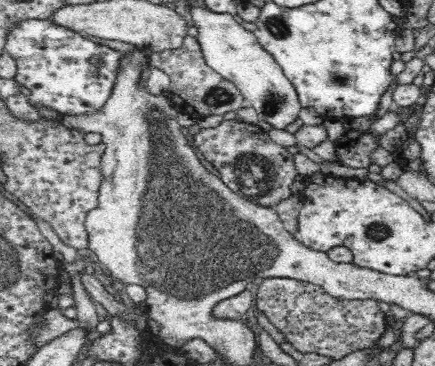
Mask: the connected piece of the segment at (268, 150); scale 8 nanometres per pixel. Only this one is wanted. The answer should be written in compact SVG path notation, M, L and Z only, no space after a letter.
M235 120L222 121L218 127L202 129L194 136L194 145L216 167L224 184L246 201L273 207L291 197L290 187L299 173L295 169L290 149L275 144L258 125Z

